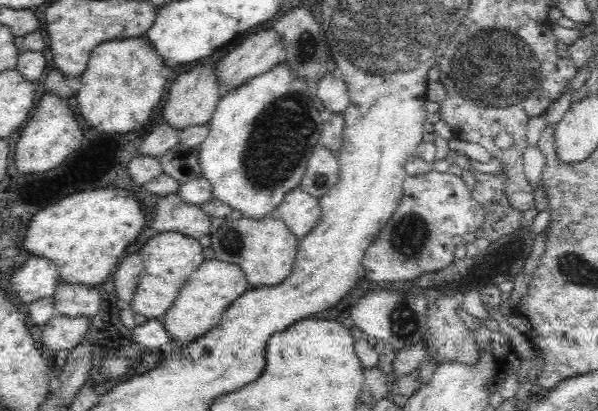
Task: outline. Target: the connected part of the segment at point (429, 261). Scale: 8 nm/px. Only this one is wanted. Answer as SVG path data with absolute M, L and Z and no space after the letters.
M429 170L419 175L408 175L403 183L403 197L395 213L389 218L385 227L379 232L375 241L367 249L363 267L367 279L377 281L409 281L421 273L435 272L447 268L454 261L454 251L468 231L475 231L483 223L484 209L473 198L472 193L461 177L449 172Z

